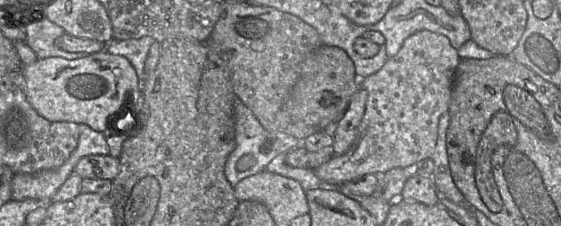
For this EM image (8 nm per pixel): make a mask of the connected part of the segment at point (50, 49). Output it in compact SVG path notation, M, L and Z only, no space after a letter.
M44 17L41 20L25 24L26 43L36 53L38 59L61 57L67 60L84 58L90 54L84 52L67 52L55 46L54 41L65 31Z

